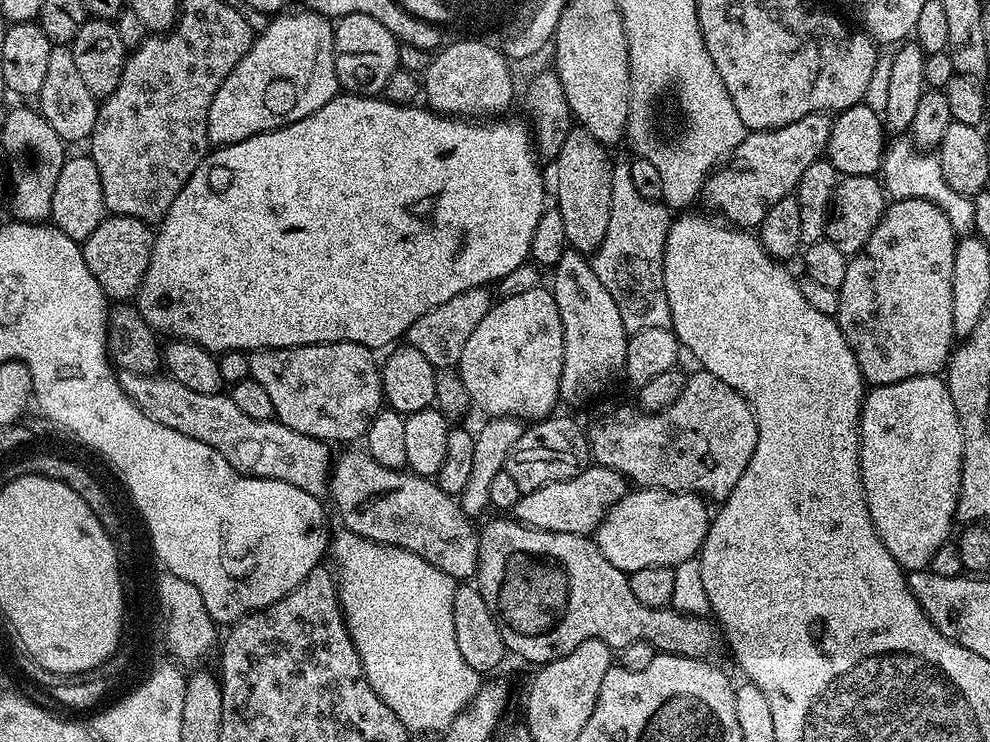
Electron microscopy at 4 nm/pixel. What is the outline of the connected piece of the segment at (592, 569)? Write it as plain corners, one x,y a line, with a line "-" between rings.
579,550
574,556
564,556
558,566
565,587
565,608
558,627
558,652
565,656
587,640
601,640
619,650
632,642
645,640
657,653
689,656
692,660
708,658
716,648
718,628
704,616
687,616
671,606
651,608
643,605
631,593
629,573
618,570
601,552

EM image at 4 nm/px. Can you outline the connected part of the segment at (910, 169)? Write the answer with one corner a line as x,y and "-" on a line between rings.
896,138
885,147
880,169
880,178
885,191
893,199
925,199
945,212
954,228
954,234
968,236
973,233
973,199
955,192
946,183
939,159
932,154
918,149
909,139

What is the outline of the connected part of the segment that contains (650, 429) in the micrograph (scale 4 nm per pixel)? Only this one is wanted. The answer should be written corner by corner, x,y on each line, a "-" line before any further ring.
703,370
684,384
684,389
670,406
660,412
639,412
630,406
616,408
587,425
588,451
597,465
623,474
637,487
662,488
669,492
694,492
717,502
728,499
745,472
757,445
757,422
747,400
729,384

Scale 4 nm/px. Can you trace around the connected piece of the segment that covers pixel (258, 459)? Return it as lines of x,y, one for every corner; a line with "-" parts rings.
275,418
244,422
240,424
240,429
244,439
240,453
242,458
246,458
247,475
281,480
317,498
325,495
334,463
333,453
328,453
329,445
325,441
298,434
298,430
290,430
290,426
281,424

